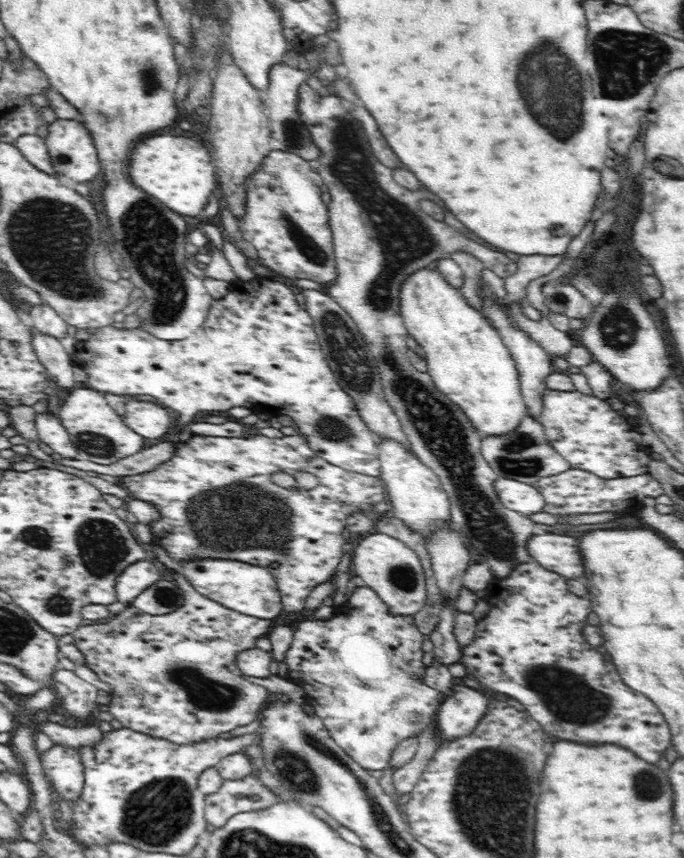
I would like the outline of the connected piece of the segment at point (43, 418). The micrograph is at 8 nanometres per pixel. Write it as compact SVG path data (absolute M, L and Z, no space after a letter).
M48 412L38 413L35 426L38 430L40 442L48 444L54 450L54 453L67 459L77 458L80 451L73 445L70 435L62 427L60 417L53 416Z

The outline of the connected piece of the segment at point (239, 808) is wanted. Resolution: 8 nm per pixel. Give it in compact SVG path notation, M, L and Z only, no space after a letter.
M254 776L223 780L214 794L205 796L205 816L214 828L220 828L235 814L266 808L276 802L280 802L278 796Z

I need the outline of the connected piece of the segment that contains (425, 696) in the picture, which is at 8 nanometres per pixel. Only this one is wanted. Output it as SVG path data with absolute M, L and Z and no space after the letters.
M366 586L356 587L345 604L338 605L333 616L325 622L302 621L293 631L293 641L290 648L286 651L283 662L288 664L290 672L288 678L297 685L301 685L305 690L307 702L314 708L315 715L323 720L323 725L329 730L331 737L348 753L362 768L368 770L384 770L390 762L390 756L393 750L398 746L399 742L405 738L413 737L419 734L429 725L432 716L439 710L441 702L441 694L426 686L423 682L423 676L426 672L426 666L422 663L422 642L424 635L418 631L418 627L414 625L413 616L393 615L382 599Z

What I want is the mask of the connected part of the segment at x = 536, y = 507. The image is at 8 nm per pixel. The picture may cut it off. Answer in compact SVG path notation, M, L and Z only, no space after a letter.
M509 478L496 479L494 485L495 491L506 508L526 516L543 511L545 498L533 485Z

